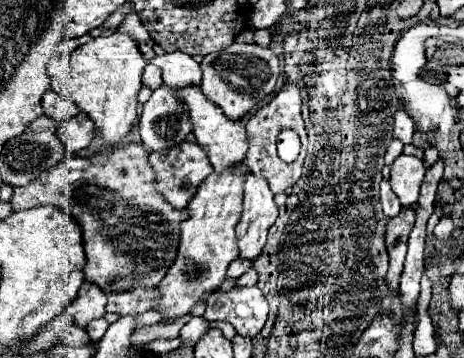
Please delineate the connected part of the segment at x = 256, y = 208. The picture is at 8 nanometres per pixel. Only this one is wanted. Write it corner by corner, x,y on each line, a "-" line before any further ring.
245,175
245,197
243,197
243,217
237,227
239,257
255,261
267,243
269,227
277,219
277,205
267,181

